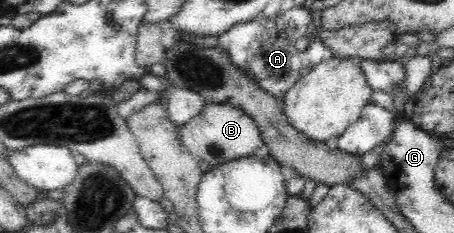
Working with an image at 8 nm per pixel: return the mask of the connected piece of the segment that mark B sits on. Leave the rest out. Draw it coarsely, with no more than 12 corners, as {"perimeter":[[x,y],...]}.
{"perimeter":[[228,104],[177,124],[179,139],[211,167],[265,146],[255,121]]}

